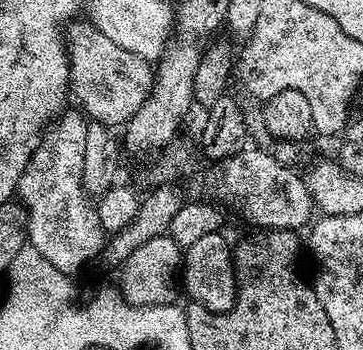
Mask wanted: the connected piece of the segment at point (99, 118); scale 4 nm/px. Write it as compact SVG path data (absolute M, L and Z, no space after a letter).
M76 23L67 31L69 86L72 98L74 95L81 102L80 110L94 123L128 124L153 92L155 71L150 60L123 49L123 45L115 45L115 41L103 37L103 33L99 33L99 29L92 23Z

